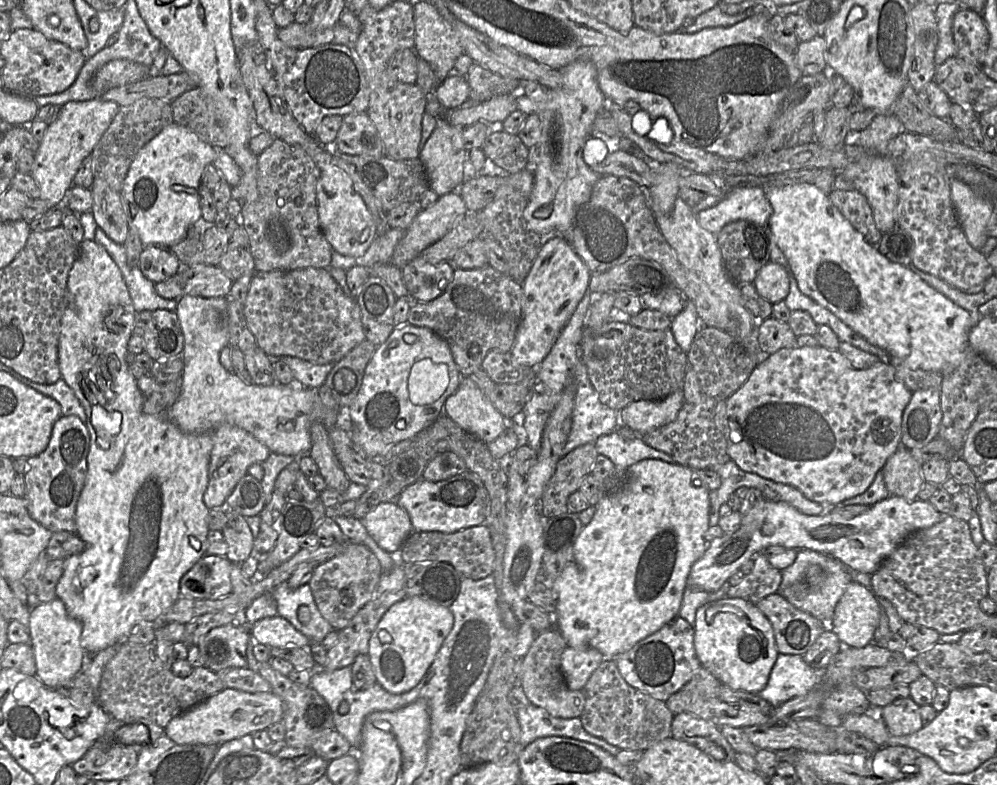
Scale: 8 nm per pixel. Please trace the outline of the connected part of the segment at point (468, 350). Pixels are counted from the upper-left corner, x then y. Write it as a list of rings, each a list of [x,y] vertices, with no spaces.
[[[491,265],[477,269],[455,268],[453,280],[446,290],[429,302],[412,301],[407,322],[430,328],[449,345],[453,359],[462,377],[471,376],[481,367],[482,361],[491,350],[510,352],[514,344],[522,315],[522,283],[509,275],[495,270]]]

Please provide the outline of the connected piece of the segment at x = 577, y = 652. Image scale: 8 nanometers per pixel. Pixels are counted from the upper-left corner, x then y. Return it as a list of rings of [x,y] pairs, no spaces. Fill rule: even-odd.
[[[566,647],[561,656],[561,670],[571,690],[583,690],[591,674],[604,661],[595,648]]]

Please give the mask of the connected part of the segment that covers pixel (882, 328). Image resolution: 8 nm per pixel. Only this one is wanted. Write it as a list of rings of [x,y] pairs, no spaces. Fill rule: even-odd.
[[[802,183],[784,187],[767,187],[766,196],[772,207],[772,214],[769,218],[768,226],[778,247],[785,255],[793,275],[797,280],[798,287],[803,294],[829,309],[841,321],[866,338],[870,343],[886,351],[891,358],[901,360],[912,369],[942,373],[945,369],[954,369],[960,364],[964,357],[964,352],[968,348],[968,333],[970,330],[970,314],[965,309],[959,307],[942,293],[932,288],[908,267],[894,263],[883,256],[875,246],[864,239],[864,236],[859,233],[831,203],[828,195],[814,184]]]

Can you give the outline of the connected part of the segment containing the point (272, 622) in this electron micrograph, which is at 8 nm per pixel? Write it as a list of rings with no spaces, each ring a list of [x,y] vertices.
[[[279,615],[260,619],[249,627],[253,640],[259,644],[300,648],[309,648],[311,645],[307,636]]]

